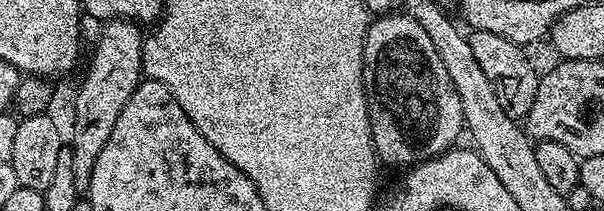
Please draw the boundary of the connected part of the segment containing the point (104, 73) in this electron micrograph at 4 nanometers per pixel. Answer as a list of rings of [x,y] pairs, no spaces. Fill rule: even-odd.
[[[112,19],[105,24],[102,36],[94,47],[94,56],[86,67],[86,76],[78,87],[78,96],[74,99],[74,140],[68,143],[72,153],[72,174],[76,176],[76,189],[80,193],[90,190],[92,165],[96,165],[96,157],[100,157],[100,149],[108,145],[108,137],[112,137],[112,125],[116,125],[116,117],[120,117],[120,109],[128,105],[132,93],[142,82],[142,44],[144,31],[133,19]]]

